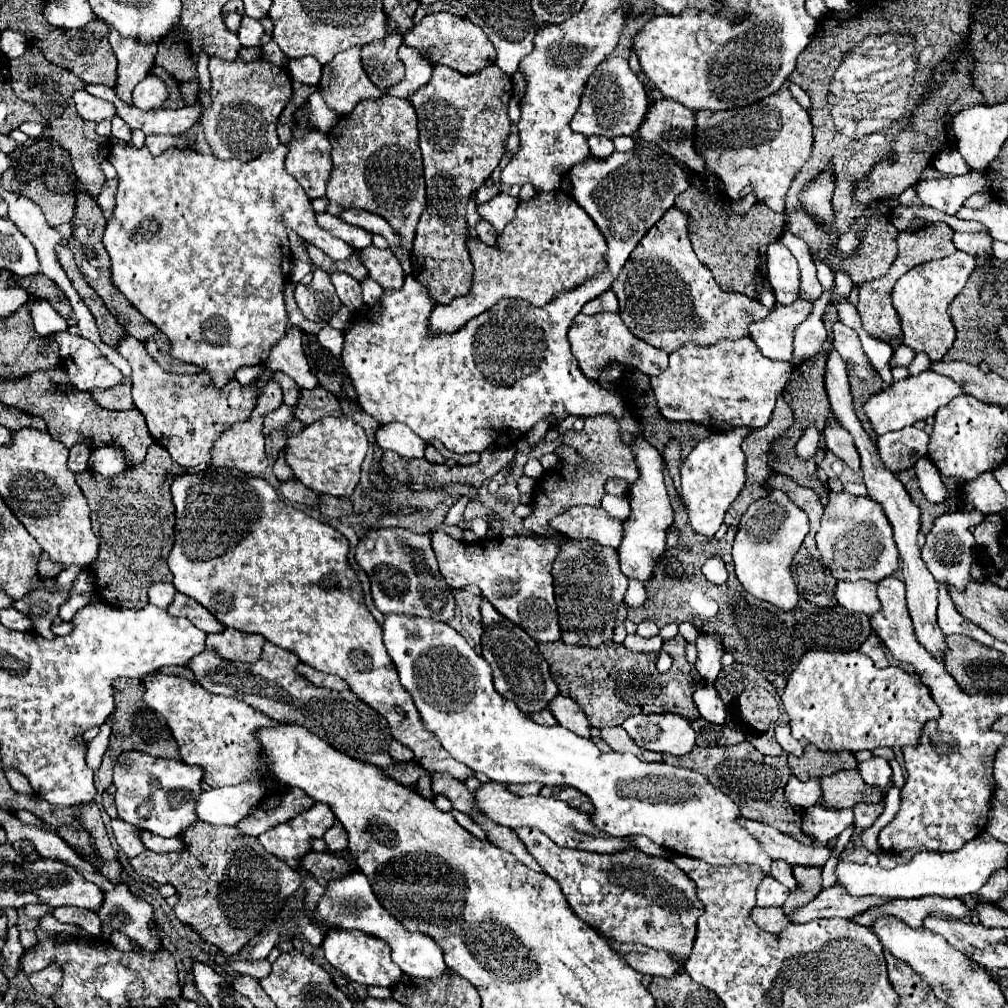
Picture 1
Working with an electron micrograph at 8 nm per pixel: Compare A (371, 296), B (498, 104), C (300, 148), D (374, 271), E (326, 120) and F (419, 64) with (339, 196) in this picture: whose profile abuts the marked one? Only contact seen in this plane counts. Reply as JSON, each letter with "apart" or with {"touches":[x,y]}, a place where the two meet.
{"A":"apart","B":{"touches":[423,178]},"C":{"touches":[331,162]},"D":{"touches":[399,261]},"E":{"touches":[334,126]},"F":{"touches":[395,96]}}

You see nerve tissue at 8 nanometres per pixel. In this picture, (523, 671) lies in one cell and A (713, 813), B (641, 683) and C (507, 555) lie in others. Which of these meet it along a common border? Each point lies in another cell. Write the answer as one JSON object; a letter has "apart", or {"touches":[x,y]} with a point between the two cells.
{"A":{"touches":[499,692]},"B":{"touches":[549,667]},"C":{"touches":[510,620]}}

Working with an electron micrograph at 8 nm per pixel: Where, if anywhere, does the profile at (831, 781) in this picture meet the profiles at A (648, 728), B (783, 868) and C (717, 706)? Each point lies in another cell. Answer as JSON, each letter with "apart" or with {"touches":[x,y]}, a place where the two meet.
{"A":"apart","B":"apart","C":"apart"}

